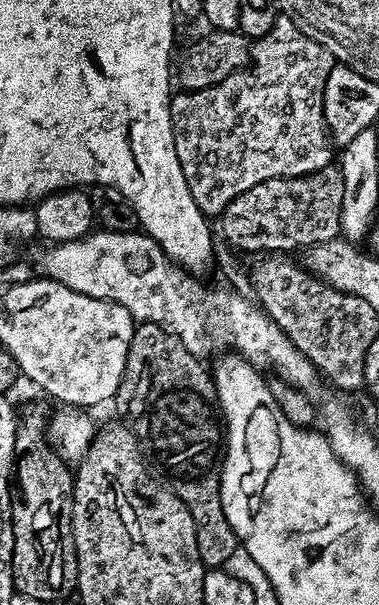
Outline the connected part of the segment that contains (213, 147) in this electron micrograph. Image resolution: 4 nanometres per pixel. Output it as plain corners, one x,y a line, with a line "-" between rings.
277,16
273,19
271,32
267,36
256,39
255,45
251,50
251,62
248,68
237,71
236,74
227,76
219,84
209,86
206,90
191,90
188,92
177,92
171,98
171,116
173,117
173,143
179,156
179,164
183,168
183,176
187,180
187,188
191,188
191,196
195,204
206,216
221,216
236,197
248,189
254,188
257,184
263,184
264,181
272,178
291,178
303,177
305,174
319,172
325,166
330,165
335,158
335,146
329,136
329,128
325,123
325,112
323,110
323,98
327,88
327,76
331,76
335,59
323,44
311,40
311,36
304,34
297,24
284,16

